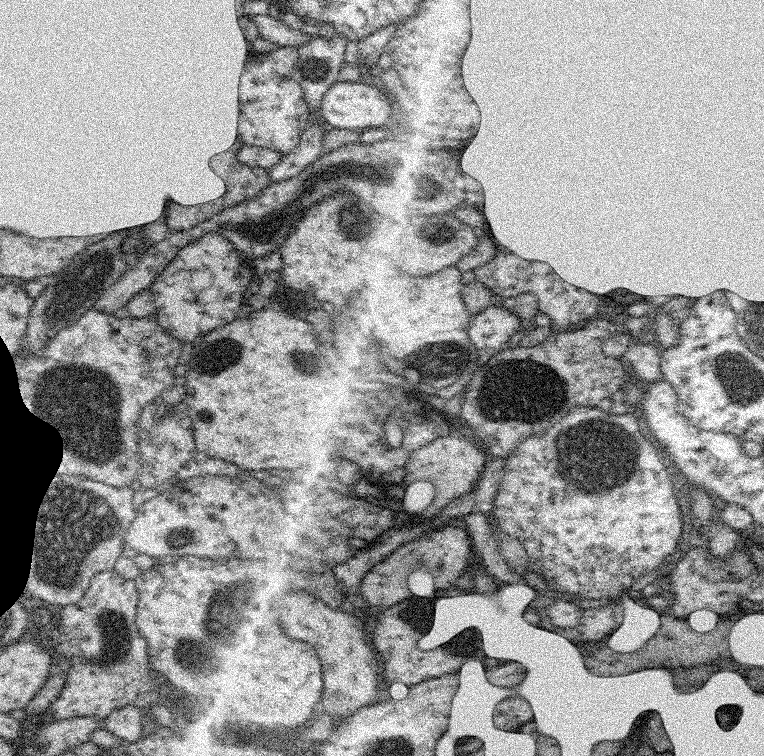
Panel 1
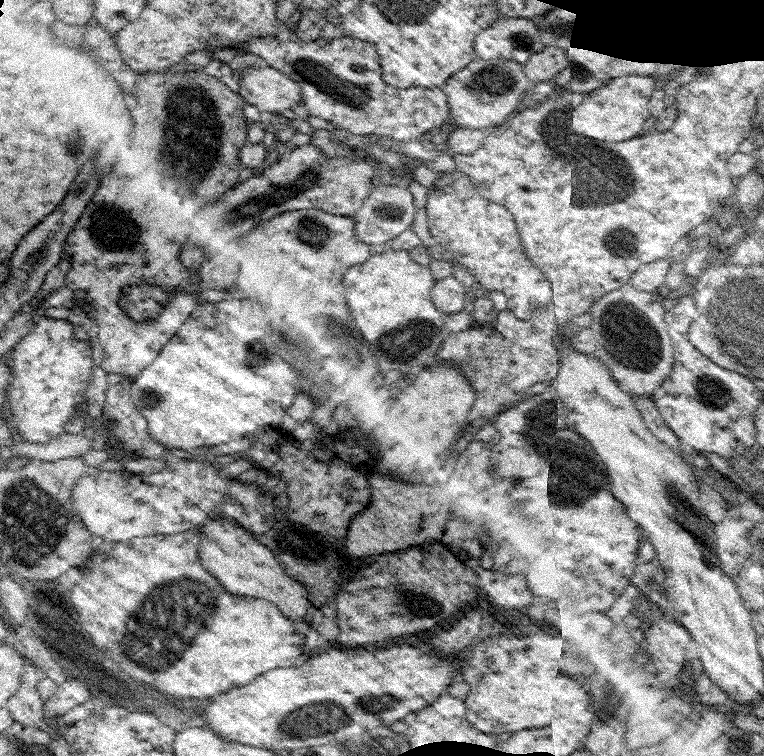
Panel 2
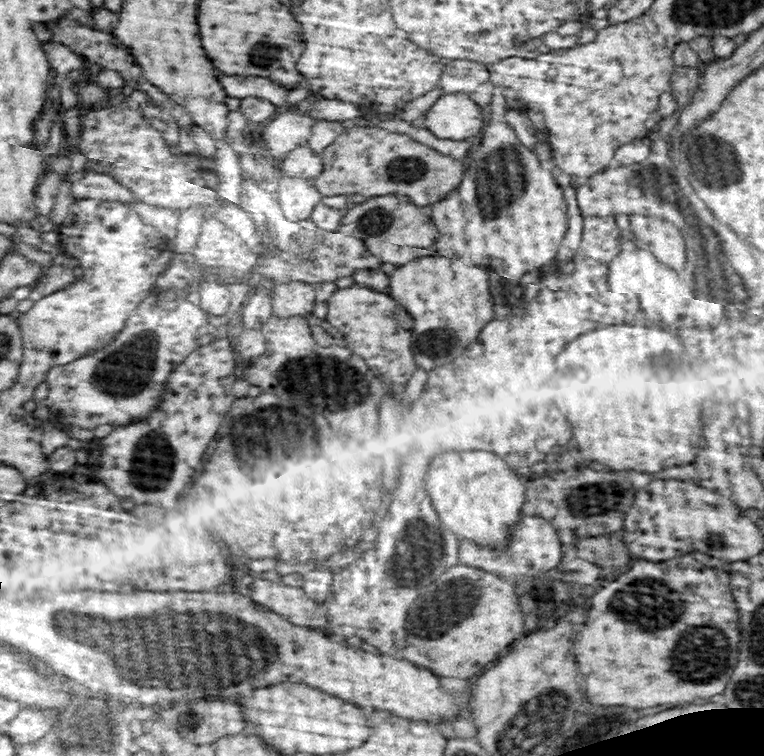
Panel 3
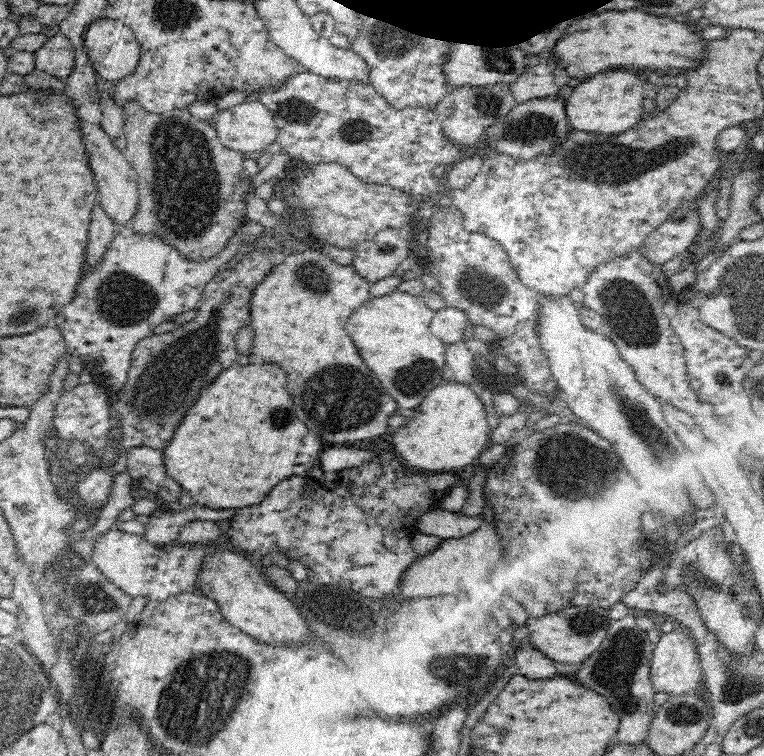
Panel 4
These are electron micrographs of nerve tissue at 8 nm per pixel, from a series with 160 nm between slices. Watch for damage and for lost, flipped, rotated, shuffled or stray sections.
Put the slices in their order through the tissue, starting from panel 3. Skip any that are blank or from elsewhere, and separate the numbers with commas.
3, 1, 2, 4

